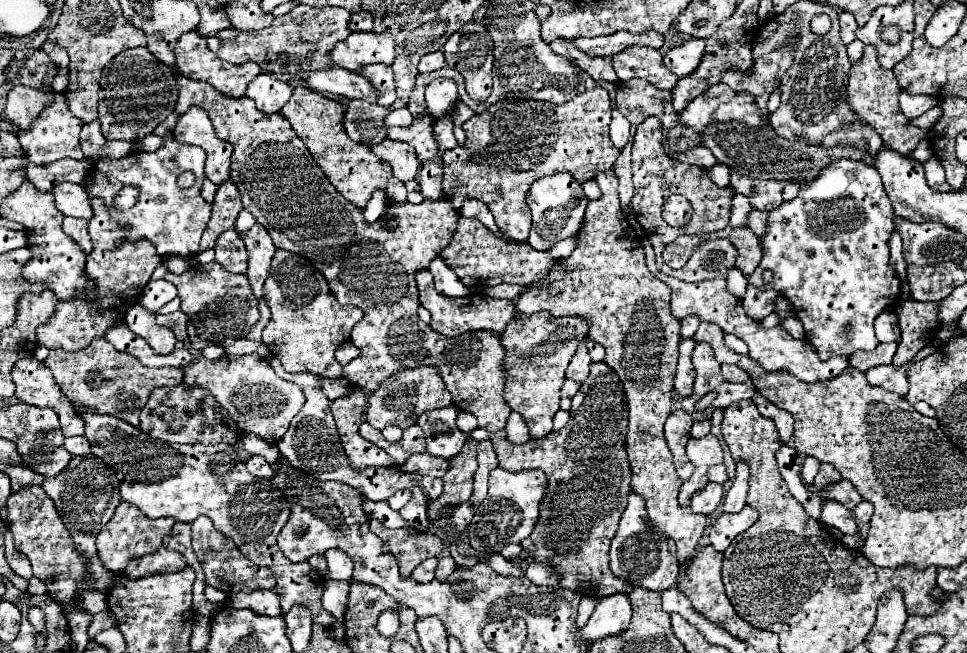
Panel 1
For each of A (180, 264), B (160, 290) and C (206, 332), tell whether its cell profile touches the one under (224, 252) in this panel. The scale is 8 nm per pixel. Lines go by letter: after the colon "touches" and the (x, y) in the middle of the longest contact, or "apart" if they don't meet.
A: apart
B: apart
C: touches (228, 270)

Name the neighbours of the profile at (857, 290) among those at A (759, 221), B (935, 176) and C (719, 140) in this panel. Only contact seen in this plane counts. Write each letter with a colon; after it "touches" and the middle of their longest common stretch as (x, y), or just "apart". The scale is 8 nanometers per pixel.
A: touches (766, 226)
B: apart
C: touches (827, 166)

